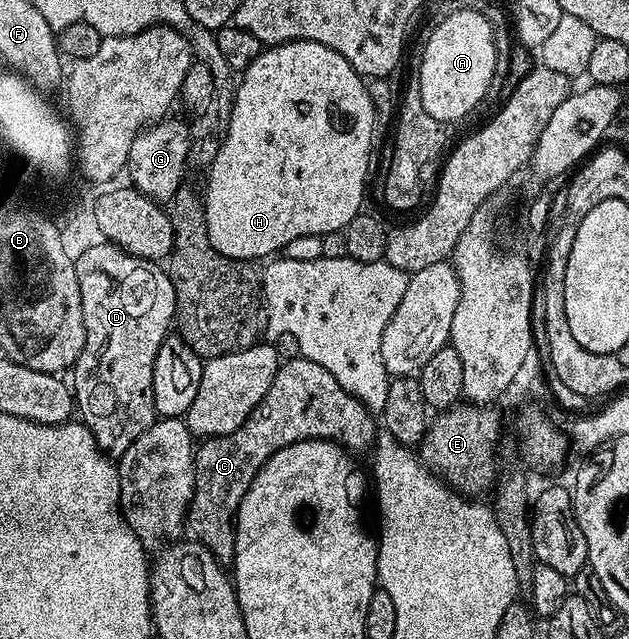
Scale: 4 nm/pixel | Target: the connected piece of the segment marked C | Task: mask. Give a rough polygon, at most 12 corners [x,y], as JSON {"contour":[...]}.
{"contour":[[312,359],[283,360],[236,431],[194,450],[188,529],[234,560],[244,491],[297,441],[371,448],[376,417]]}

